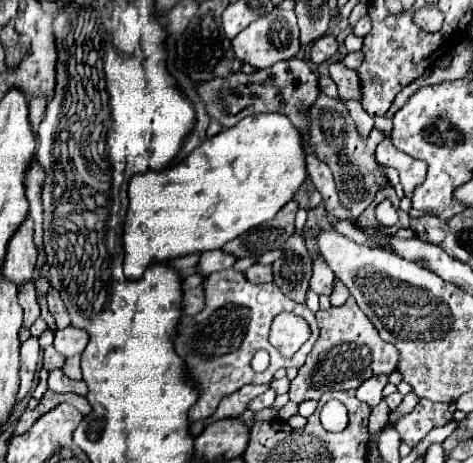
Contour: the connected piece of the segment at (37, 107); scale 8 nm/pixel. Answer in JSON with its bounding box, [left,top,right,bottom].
[28,97,46,133]

